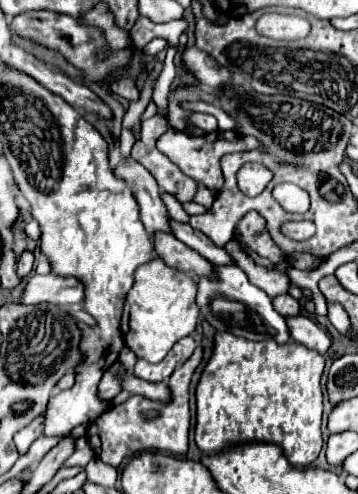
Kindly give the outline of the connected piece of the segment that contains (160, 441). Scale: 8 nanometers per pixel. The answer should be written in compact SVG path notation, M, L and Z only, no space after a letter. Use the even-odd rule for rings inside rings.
M201 347L195 349L195 353L181 365L177 367L169 378L167 387L171 389L171 401L151 401L147 397L139 397L139 395L131 395L125 403L107 409L105 413L101 413L95 423L90 425L87 431L89 441L95 441L93 437L97 437L99 445L93 447L95 455L113 467L119 467L123 463L123 459L127 459L129 455L141 453L141 451L161 451L161 453L171 453L171 455L185 455L187 447L189 447L189 381L193 371L197 369L199 361L201 361ZM147 409L157 409L161 413L159 419L155 421L145 421L141 417L141 411Z

